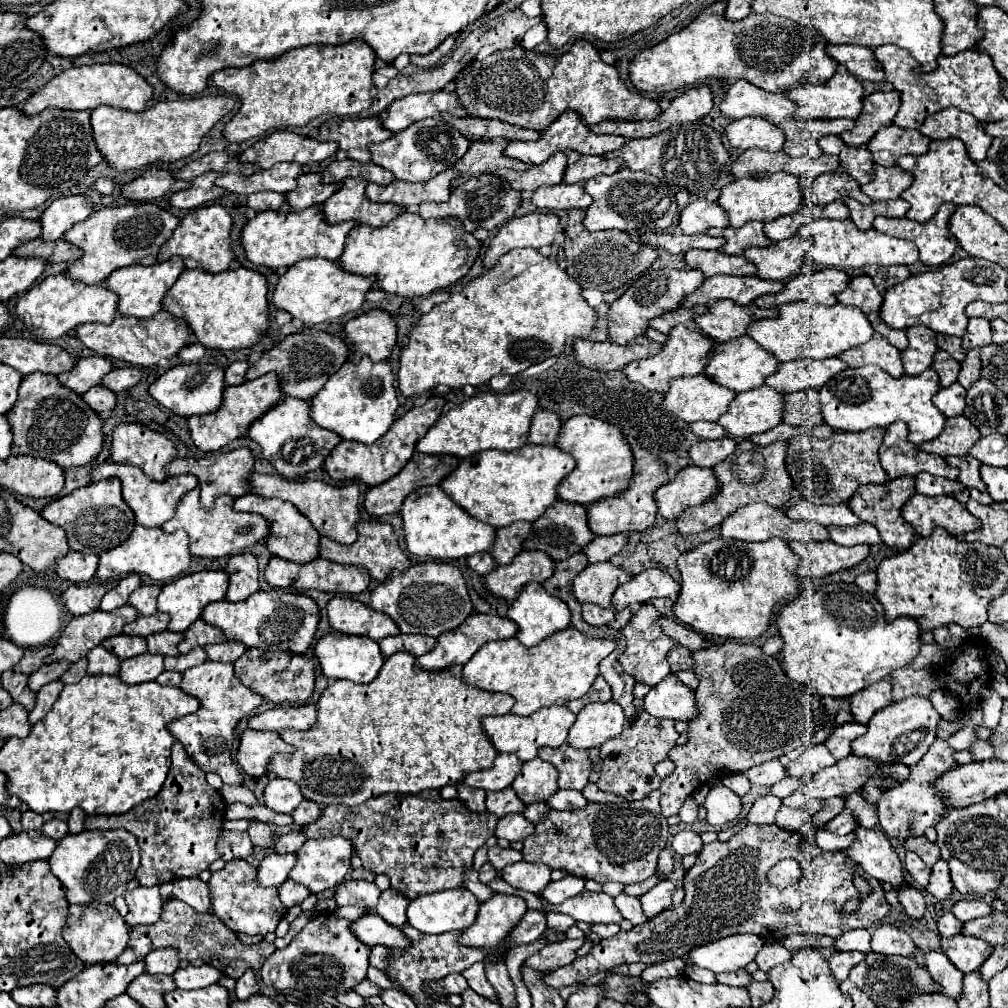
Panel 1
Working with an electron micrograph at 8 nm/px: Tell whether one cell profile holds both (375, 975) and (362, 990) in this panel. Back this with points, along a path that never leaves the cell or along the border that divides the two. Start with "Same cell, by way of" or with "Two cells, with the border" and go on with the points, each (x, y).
Two cells, with the border (366, 978), (370, 979), (370, 981), (372, 981), (372, 983), (375, 983), (381, 990)

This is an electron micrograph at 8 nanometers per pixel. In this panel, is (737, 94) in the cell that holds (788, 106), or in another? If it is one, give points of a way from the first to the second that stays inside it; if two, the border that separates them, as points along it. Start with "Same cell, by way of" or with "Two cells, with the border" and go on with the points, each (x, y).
Same cell, by way of (775, 104)

